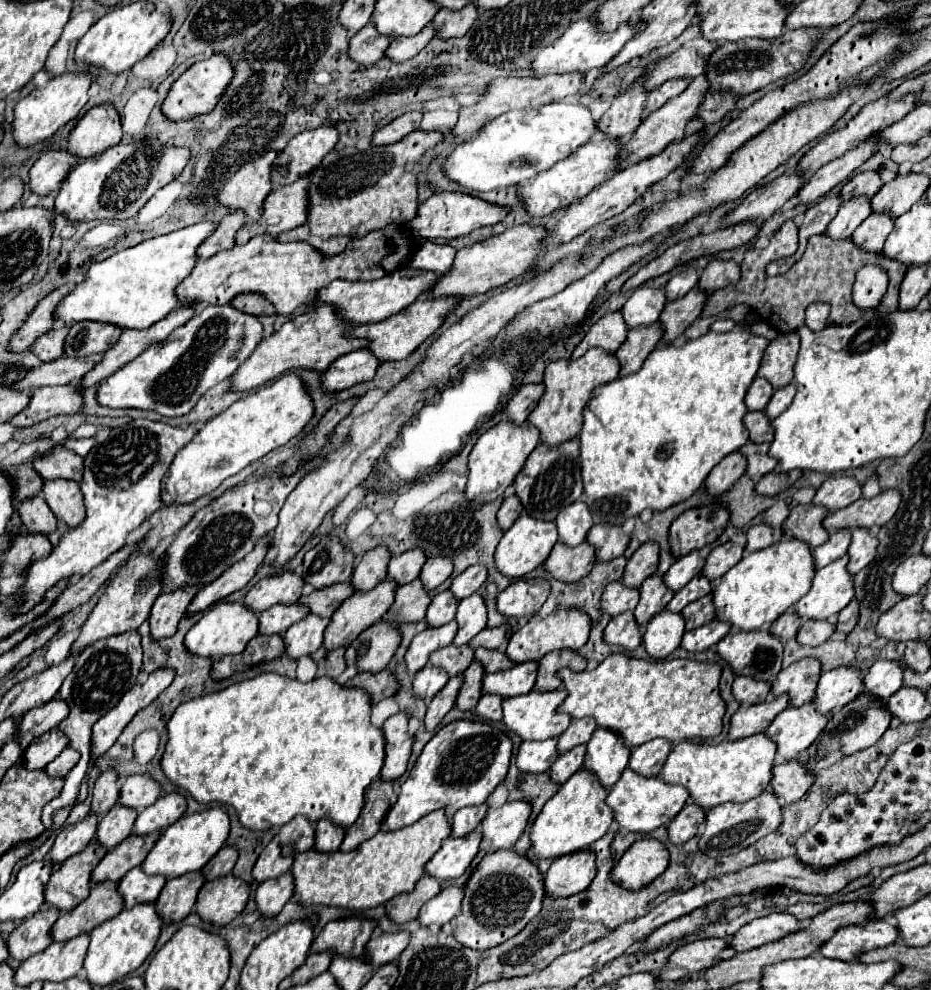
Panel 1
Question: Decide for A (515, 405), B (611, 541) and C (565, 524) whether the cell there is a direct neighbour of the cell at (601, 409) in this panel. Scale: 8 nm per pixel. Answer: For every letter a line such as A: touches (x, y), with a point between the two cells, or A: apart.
A: apart
B: touches (608, 522)
C: touches (589, 509)

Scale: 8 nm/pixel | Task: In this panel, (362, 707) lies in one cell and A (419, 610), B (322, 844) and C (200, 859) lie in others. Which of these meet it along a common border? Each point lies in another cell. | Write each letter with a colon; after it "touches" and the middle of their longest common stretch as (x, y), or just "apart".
A: apart
B: touches (330, 821)
C: touches (219, 805)

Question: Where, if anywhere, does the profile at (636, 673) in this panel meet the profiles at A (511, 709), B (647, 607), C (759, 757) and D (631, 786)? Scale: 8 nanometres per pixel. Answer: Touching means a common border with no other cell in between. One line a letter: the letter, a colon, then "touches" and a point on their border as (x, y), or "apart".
A: touches (562, 703)
B: apart
C: touches (693, 739)
D: apart

